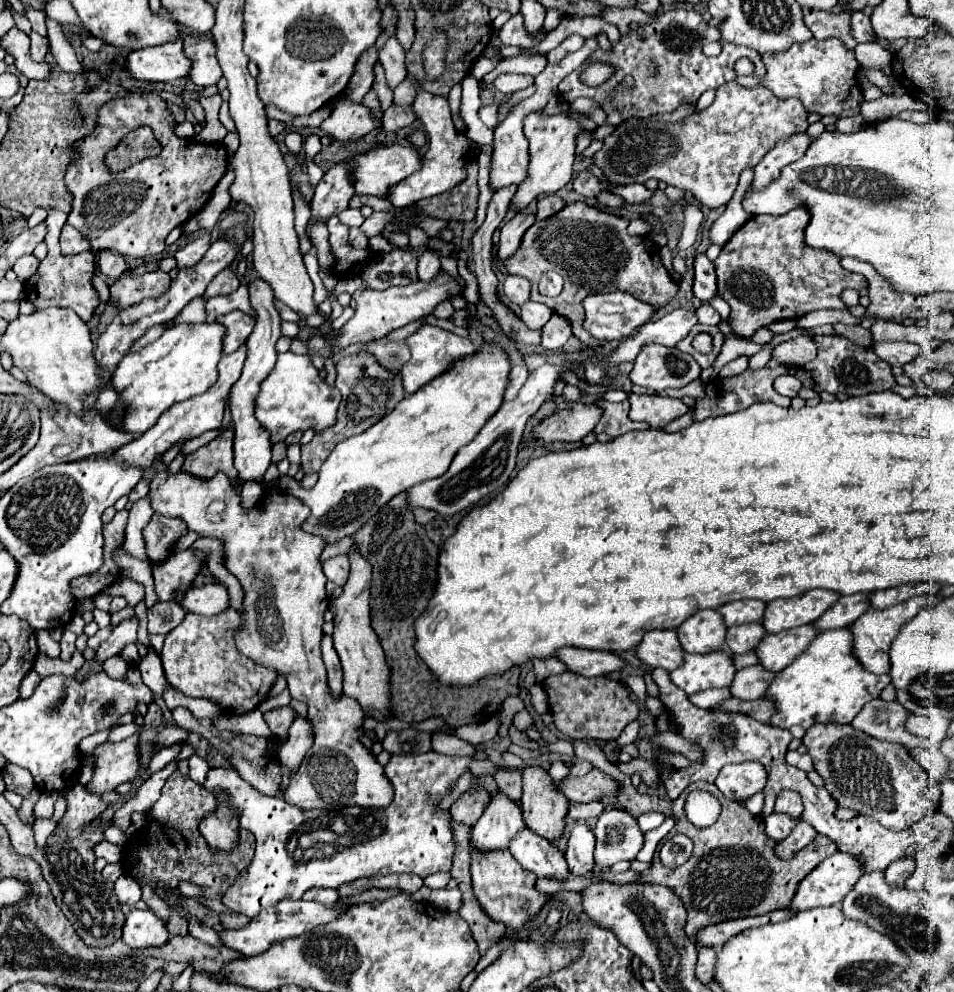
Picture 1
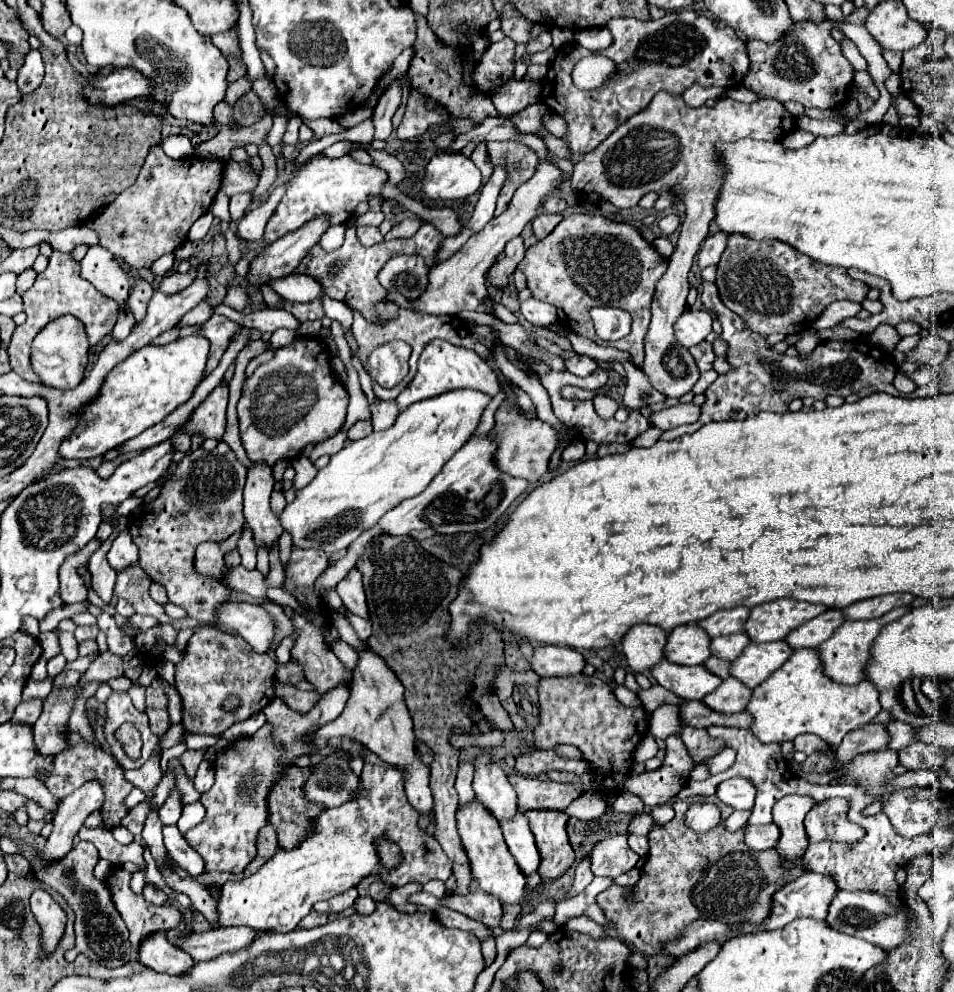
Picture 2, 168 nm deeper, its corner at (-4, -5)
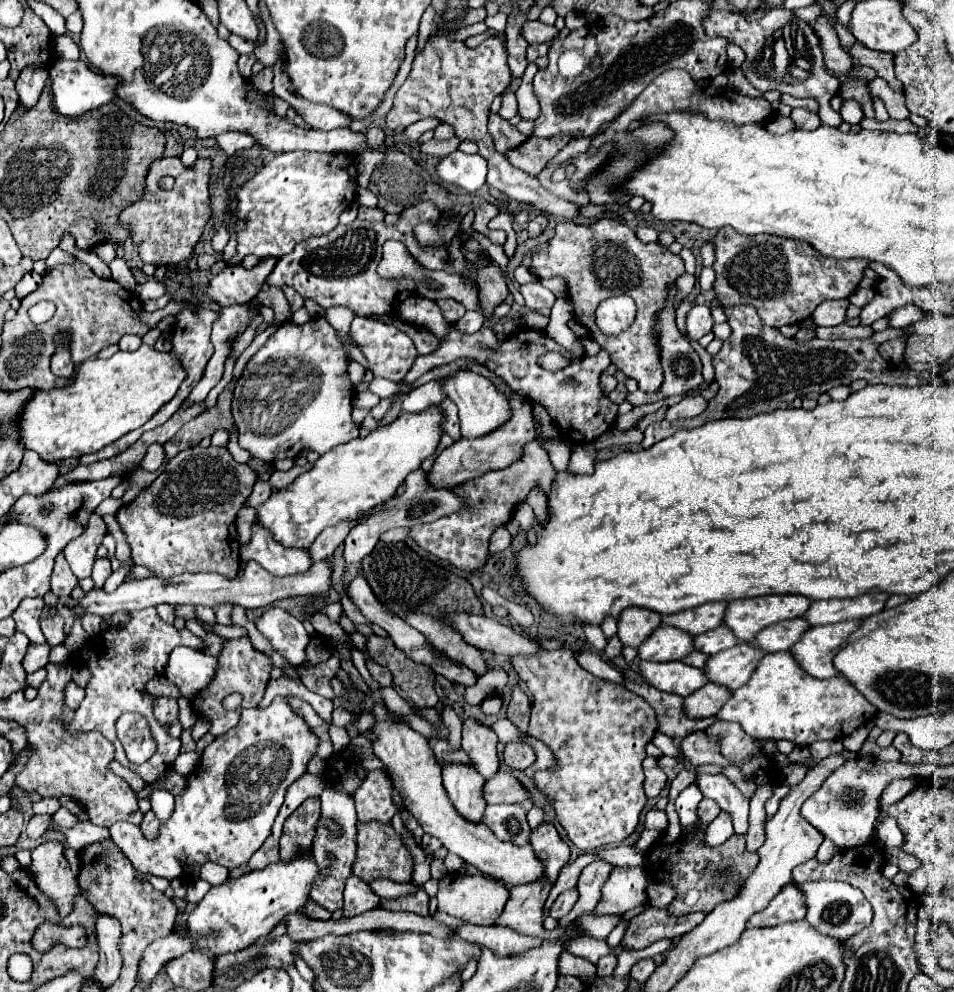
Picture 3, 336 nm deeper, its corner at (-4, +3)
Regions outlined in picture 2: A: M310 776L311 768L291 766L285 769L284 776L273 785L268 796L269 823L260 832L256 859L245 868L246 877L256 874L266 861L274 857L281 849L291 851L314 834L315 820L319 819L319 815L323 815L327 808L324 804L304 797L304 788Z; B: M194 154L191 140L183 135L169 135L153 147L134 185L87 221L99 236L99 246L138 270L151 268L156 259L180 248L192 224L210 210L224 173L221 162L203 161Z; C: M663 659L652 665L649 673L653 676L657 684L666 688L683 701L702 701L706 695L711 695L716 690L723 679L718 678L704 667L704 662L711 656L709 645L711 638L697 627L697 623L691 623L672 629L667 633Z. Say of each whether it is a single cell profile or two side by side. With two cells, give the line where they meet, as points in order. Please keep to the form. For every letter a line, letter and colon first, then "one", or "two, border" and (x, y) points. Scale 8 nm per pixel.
A: two, border (268, 823), (275, 829), (281, 848)
B: two, border (161, 144), (161, 149), (172, 159), (177, 160), (193, 155)
C: two, border (663, 659), (682, 665), (703, 665)

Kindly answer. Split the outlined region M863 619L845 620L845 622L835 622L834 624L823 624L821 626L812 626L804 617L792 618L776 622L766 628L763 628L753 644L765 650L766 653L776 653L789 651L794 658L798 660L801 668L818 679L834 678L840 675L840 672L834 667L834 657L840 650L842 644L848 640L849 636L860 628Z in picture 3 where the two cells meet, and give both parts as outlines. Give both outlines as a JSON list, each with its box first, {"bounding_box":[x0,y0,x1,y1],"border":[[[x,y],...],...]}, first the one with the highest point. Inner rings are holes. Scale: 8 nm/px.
[{"bounding_box":[753,617,812,653],"border":[[[804,617],[783,620],[763,628],[756,635],[753,644],[765,650],[766,653],[789,651],[810,628],[812,625]]]},{"bounding_box":[789,619,863,679],"border":[[[856,619],[812,626],[789,652],[809,676],[818,679],[834,678],[840,675],[834,667],[834,657],[862,622],[863,619]]]}]

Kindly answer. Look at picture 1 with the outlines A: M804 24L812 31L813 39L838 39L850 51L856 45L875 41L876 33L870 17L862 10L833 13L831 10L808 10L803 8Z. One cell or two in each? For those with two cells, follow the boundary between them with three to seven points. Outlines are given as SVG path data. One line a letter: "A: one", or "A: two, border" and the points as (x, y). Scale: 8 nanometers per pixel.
A: two, border (851, 12), (851, 33), (858, 43)

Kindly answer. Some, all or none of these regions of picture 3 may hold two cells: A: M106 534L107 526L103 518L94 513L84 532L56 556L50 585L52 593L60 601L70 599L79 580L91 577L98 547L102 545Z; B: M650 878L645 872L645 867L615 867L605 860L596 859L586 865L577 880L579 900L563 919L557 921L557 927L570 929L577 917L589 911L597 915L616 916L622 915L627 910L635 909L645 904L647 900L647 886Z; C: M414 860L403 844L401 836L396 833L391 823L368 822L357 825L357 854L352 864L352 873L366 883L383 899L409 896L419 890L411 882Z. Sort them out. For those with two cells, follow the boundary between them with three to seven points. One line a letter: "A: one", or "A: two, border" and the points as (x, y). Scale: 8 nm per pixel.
A: two, border (63, 551), (63, 556), (69, 568), (79, 579)
B: two, border (615, 867), (604, 881), (600, 889), (599, 901), (593, 911)
C: two, border (410, 881), (401, 882), (378, 878), (374, 879), (371, 883)

